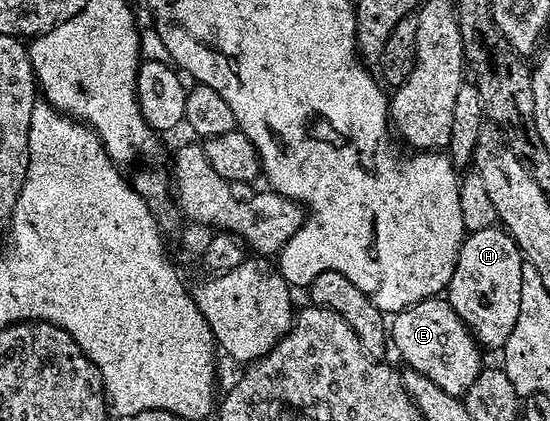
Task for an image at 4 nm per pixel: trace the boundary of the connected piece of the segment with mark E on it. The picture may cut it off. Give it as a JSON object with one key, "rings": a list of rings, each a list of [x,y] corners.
{"rings":[[[449,298],[425,299],[397,312],[389,320],[388,339],[393,350],[394,347],[398,350],[399,357],[418,374],[415,376],[427,383],[434,383],[444,389],[444,393],[465,396],[472,381],[476,381],[480,367],[480,344],[456,309],[452,309]]]}

